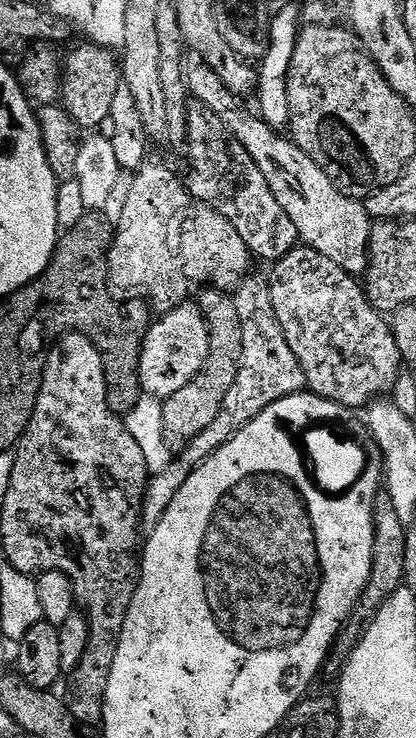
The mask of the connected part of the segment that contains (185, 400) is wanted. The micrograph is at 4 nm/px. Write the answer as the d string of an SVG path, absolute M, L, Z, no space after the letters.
M211 286L205 287L199 296L200 310L208 321L210 350L200 373L186 382L186 386L182 386L178 394L164 401L162 434L166 434L166 446L170 446L174 454L183 452L191 440L198 438L198 434L202 434L202 430L206 430L206 426L210 426L210 422L218 418L226 402L226 394L230 394L230 386L234 386L238 378L238 370L244 358L242 318L238 318L235 299L227 291Z

